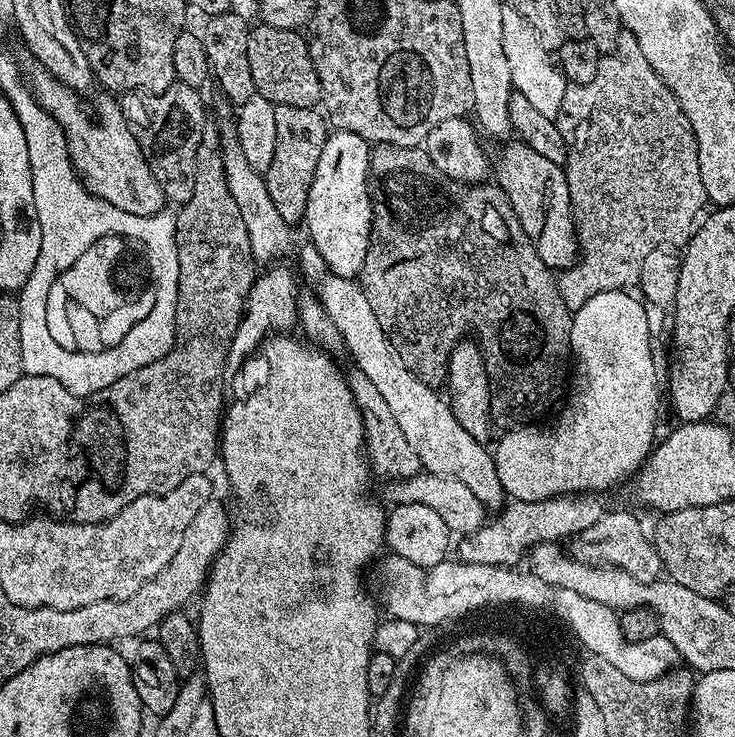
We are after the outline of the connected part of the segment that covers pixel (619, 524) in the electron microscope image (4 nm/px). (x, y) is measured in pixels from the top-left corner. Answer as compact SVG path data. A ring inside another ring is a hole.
M605 511L594 526L582 530L580 535L575 537L574 555L576 559L583 560L586 564L593 566L607 566L610 568L621 568L626 570L638 582L654 582L661 579L662 565L660 555L655 543L644 533L644 528L640 525L640 520L632 512L612 512Z

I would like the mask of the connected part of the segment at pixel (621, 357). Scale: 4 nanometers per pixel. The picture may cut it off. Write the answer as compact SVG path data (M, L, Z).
M628 290L594 294L590 302L573 311L570 338L576 385L568 396L564 413L549 428L525 426L505 431L494 447L498 478L512 500L538 502L585 492L604 494L607 488L643 468L657 439L656 411L660 408L660 400L662 404L662 384L656 381L656 360L652 357L654 337L646 326L646 310L632 294Z

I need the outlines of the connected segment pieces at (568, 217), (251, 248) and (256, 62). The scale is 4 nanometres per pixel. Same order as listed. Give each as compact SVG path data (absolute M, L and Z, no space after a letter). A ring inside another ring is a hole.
M513 142L508 144L500 152L500 177L498 177L500 189L506 194L510 206L514 206L514 214L522 222L522 230L530 238L534 250L538 250L538 258L546 262L546 266L553 270L563 270L572 267L578 259L580 244L576 241L576 220L572 217L572 199L570 198L570 186L566 182L566 174L561 165L542 158L530 146Z
M231 115L224 116L218 120L218 127L220 129L220 149L224 152L222 162L226 170L226 186L230 186L230 194L234 198L234 203L238 205L238 210L242 213L244 232L250 234L250 242L246 245L247 251L252 253L252 257L257 262L279 261L276 259L286 255L288 247L292 244L293 229L285 224L282 214L278 214L278 209L274 207L270 194L266 194L263 175L250 166L250 162L246 162L246 154L242 154L242 146L238 142L235 119Z
M257 23L249 31L246 54L250 58L256 95L265 96L271 104L316 108L321 103L318 70L314 70L307 39L300 35L296 30L278 30L278 26L262 23Z

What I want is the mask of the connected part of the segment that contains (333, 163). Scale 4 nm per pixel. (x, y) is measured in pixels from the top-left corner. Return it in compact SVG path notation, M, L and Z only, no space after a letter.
M341 128L329 131L326 146L322 146L322 158L318 158L318 170L314 170L314 182L306 202L303 223L308 224L307 239L326 258L326 266L339 276L359 277L366 262L368 244L372 240L372 197L368 194L369 141L358 134Z

